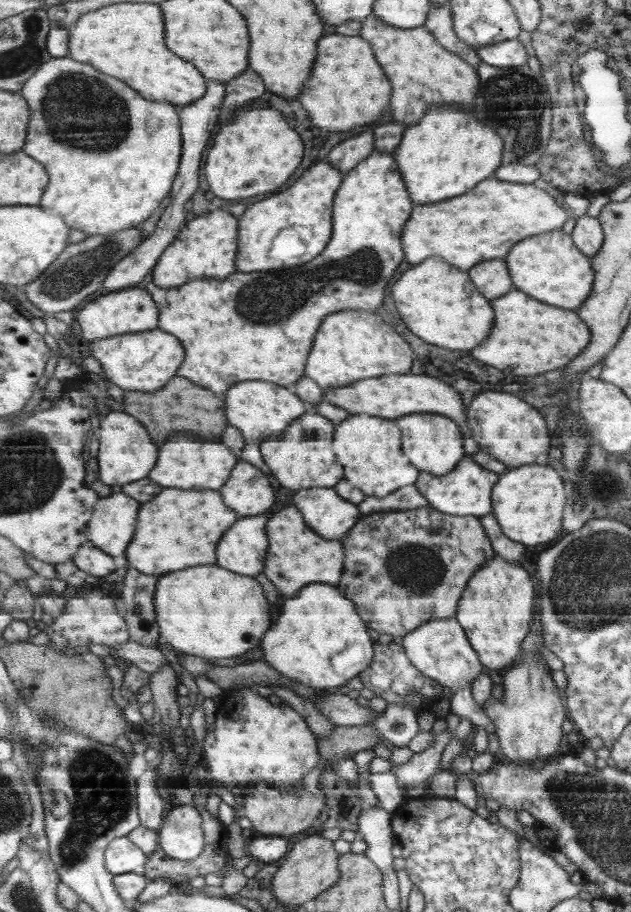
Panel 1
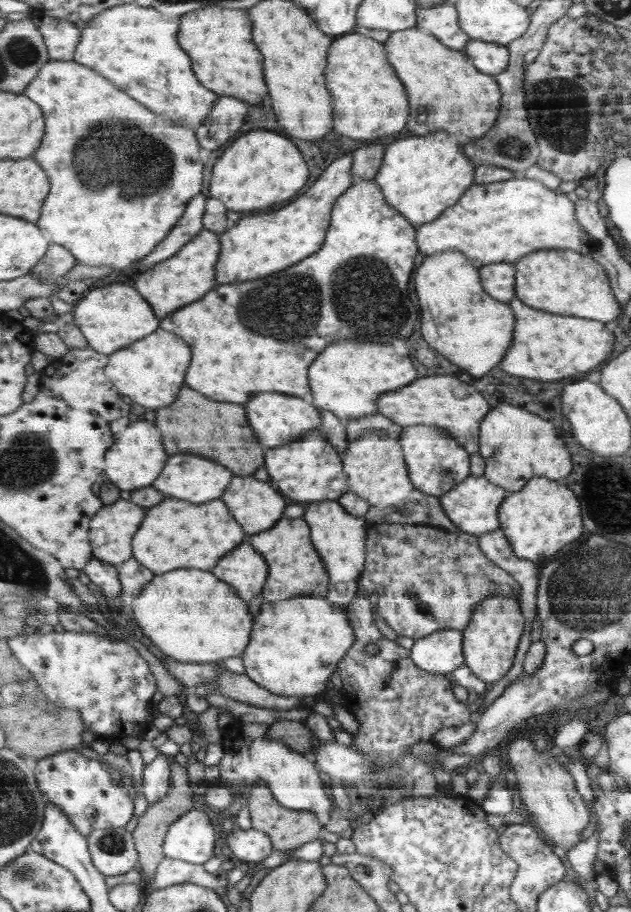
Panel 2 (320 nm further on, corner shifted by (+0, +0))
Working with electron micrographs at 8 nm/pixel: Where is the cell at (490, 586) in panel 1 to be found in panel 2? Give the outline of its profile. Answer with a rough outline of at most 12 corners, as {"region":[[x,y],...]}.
{"region":[[492,595],[463,628],[466,665],[492,688],[523,636],[519,601]]}

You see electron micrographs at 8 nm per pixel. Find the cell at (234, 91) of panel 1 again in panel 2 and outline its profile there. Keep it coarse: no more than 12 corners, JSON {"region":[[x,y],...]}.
{"region":[[221,97],[197,130],[205,153],[238,134],[250,106]]}

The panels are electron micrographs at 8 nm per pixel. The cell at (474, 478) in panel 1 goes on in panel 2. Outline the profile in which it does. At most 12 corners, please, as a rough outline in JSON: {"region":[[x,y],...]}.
{"region":[[470,476],[439,497],[444,513],[468,534],[500,527],[508,490]]}

